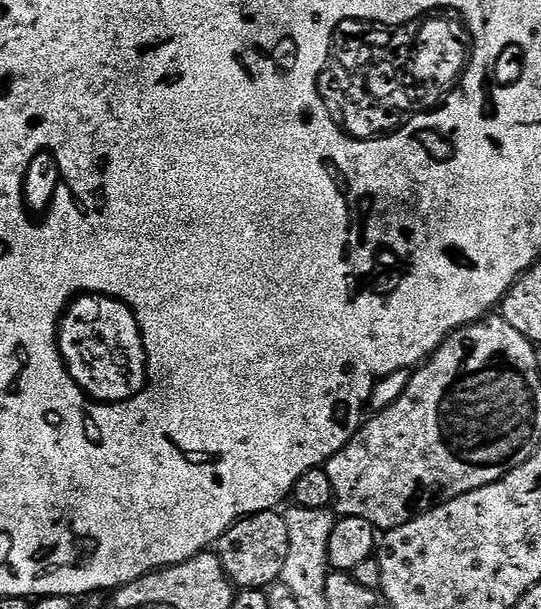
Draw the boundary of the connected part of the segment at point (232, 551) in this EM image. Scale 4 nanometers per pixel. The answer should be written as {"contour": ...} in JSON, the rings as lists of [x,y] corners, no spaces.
{"contour":[[[264,510],[241,518],[215,543],[215,553],[234,587],[242,590],[260,590],[280,579],[283,564],[287,564],[289,551],[289,529],[284,513],[277,510]]]}

